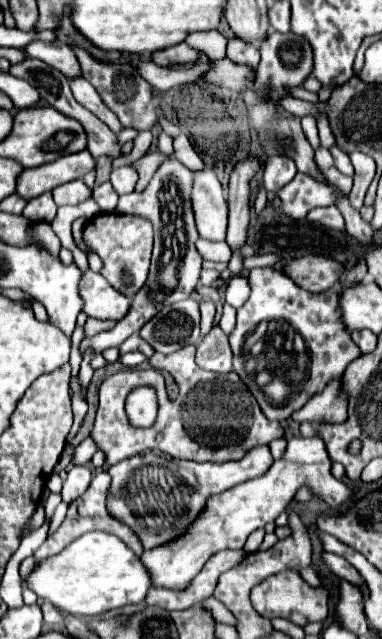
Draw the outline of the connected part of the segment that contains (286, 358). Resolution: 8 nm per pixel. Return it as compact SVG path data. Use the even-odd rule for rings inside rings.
M253 268L249 284L251 296L237 310L237 326L229 334L233 370L257 398L263 414L283 422L313 394L321 392L331 378L341 376L361 352L341 326L339 288L311 294L295 286L277 268ZM299 378L301 390L289 390Z

